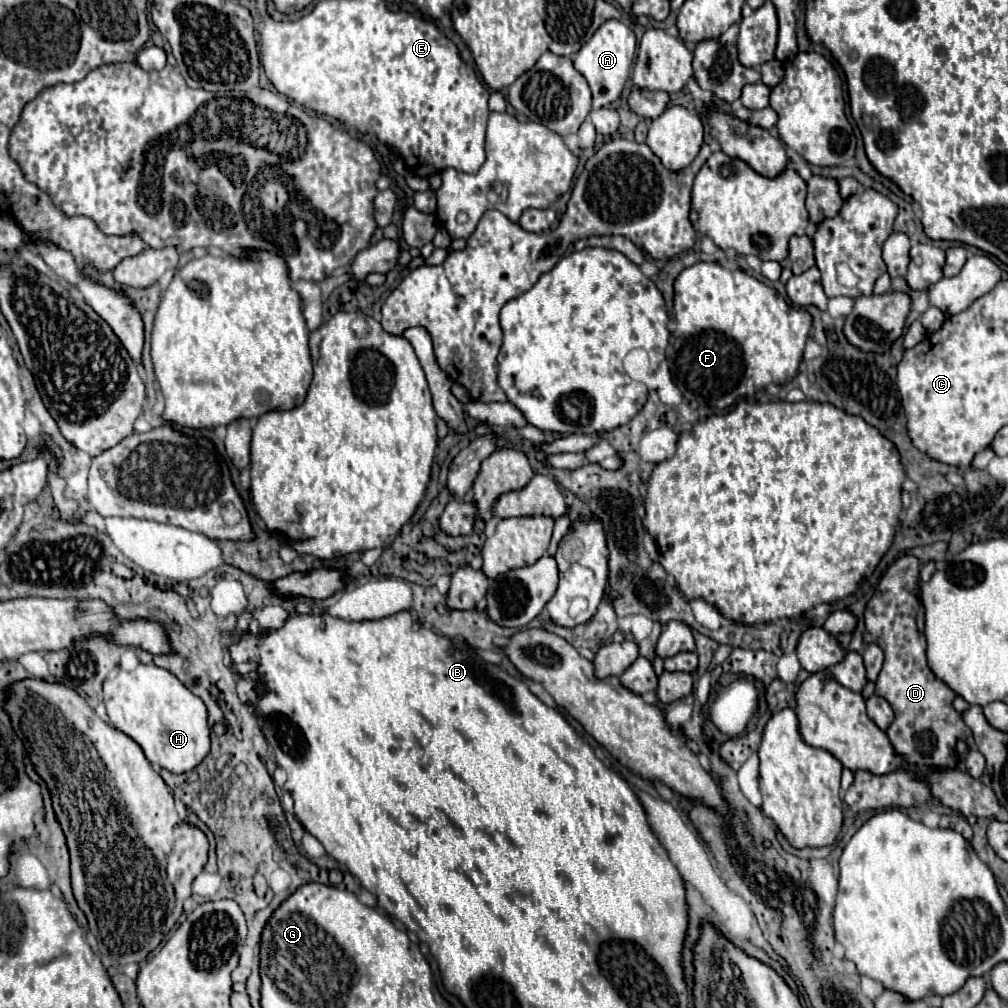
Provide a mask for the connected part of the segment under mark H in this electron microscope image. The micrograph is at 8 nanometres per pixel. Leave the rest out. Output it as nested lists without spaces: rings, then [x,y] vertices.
[[[139,665],[133,671],[117,671],[115,677],[105,679],[103,683],[103,701],[111,725],[129,735],[153,765],[159,765],[171,773],[187,773],[207,757],[211,735],[207,725],[207,707],[167,669],[161,669],[157,665]]]

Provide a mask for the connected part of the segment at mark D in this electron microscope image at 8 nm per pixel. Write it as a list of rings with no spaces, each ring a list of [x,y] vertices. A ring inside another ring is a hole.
[[[915,555],[899,557],[879,581],[875,595],[869,599],[863,619],[865,643],[877,643],[885,653],[885,663],[875,681],[875,695],[887,699],[895,711],[895,721],[887,735],[899,755],[905,755],[911,765],[931,767],[957,767],[955,743],[967,739],[971,729],[955,711],[953,699],[957,697],[927,665],[925,637],[917,631],[915,615],[919,607],[919,559]]]

